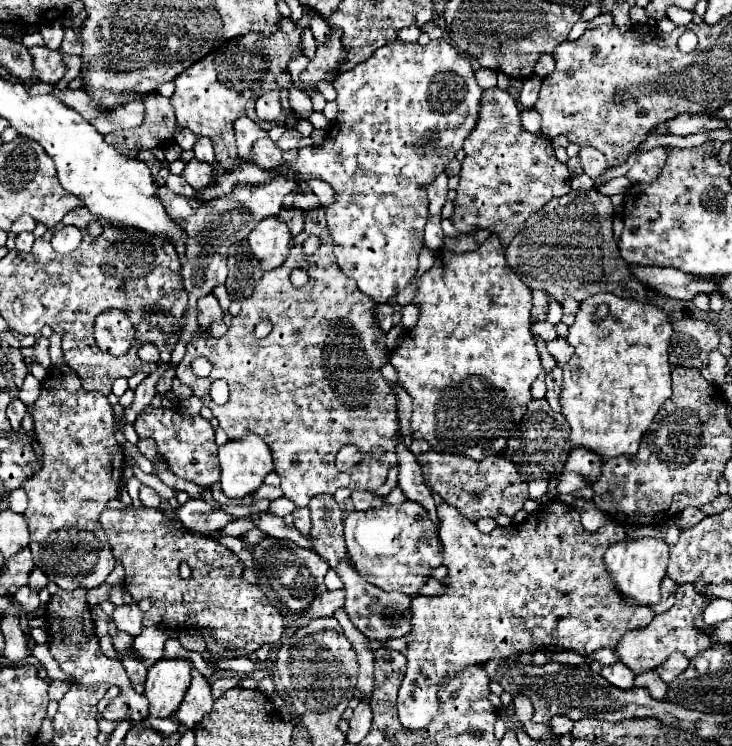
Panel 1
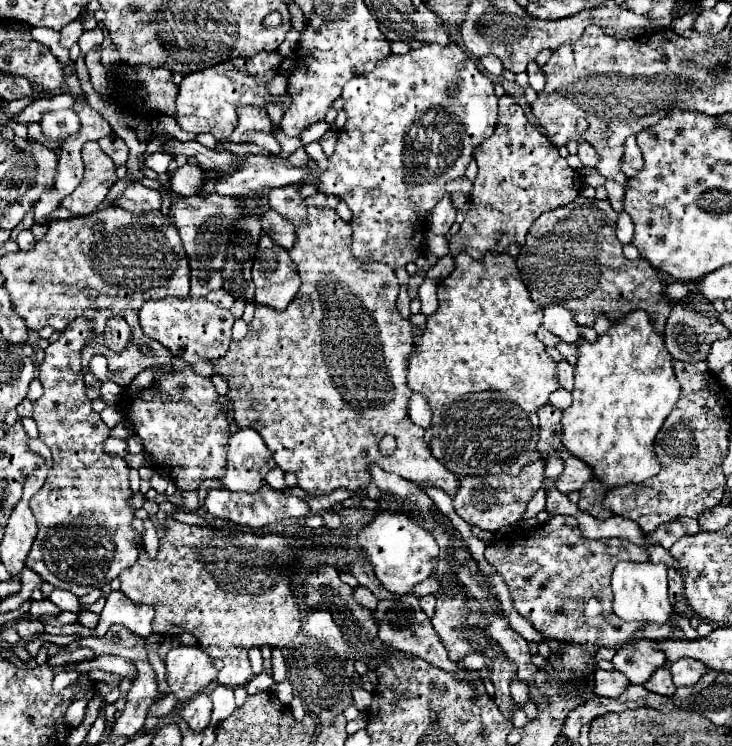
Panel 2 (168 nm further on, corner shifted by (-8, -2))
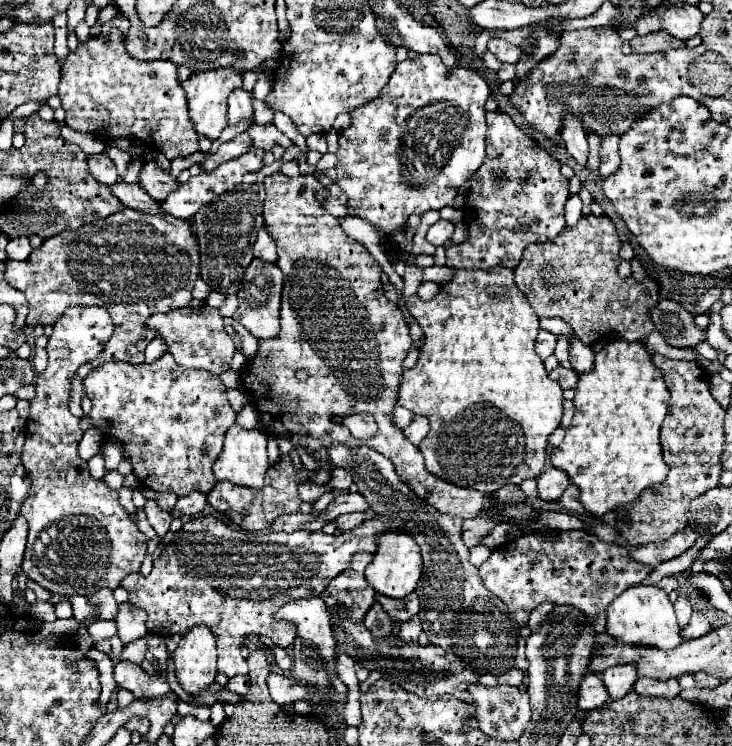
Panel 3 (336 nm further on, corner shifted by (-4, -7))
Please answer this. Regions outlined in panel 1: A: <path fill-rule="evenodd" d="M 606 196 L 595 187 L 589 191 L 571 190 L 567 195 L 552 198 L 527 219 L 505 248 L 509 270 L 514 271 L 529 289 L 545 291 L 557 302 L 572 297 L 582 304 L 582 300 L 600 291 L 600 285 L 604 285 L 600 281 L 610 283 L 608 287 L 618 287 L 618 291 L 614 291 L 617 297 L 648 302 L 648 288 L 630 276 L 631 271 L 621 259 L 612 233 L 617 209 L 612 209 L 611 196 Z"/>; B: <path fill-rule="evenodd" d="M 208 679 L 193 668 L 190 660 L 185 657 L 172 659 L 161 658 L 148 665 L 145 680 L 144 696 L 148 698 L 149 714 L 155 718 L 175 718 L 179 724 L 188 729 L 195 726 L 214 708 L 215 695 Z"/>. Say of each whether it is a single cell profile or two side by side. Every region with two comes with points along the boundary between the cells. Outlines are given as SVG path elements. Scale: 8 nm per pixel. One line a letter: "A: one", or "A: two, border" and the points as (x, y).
A: one
B: two, border (193, 668), (190, 671), (189, 687), (175, 710), (174, 716)

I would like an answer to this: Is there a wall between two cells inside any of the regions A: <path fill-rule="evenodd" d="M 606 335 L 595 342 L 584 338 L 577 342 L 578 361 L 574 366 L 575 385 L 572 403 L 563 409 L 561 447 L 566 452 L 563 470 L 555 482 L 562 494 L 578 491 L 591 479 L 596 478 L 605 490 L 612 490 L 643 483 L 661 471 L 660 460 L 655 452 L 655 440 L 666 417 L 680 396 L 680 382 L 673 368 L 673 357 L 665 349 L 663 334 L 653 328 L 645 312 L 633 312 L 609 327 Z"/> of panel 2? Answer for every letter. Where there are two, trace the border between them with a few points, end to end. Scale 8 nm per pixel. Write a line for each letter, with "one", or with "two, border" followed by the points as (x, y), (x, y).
A: two, border (566, 455), (571, 454), (579, 458), (590, 469), (593, 477)

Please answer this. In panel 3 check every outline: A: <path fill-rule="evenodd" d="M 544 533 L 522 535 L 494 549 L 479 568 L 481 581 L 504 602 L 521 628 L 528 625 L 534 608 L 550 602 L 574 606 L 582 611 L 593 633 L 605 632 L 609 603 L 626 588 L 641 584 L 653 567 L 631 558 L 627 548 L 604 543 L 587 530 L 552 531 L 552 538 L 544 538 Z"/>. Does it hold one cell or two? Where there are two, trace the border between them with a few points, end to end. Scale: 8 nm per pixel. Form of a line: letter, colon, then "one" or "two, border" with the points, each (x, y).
A: one

